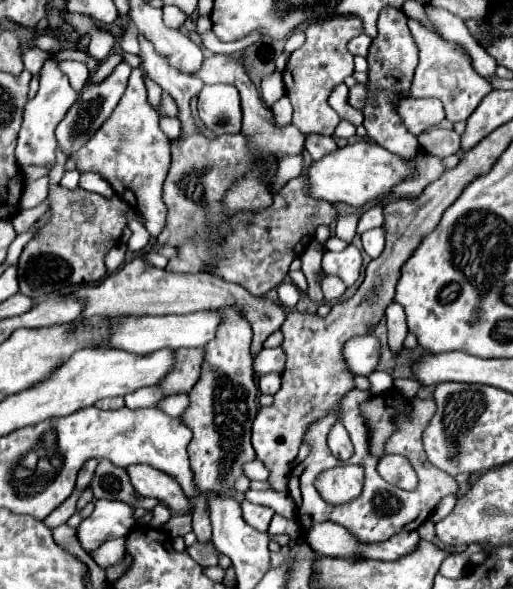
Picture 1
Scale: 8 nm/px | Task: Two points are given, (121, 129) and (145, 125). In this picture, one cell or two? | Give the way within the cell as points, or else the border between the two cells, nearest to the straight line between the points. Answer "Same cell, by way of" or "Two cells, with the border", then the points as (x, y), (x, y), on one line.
Same cell, by way of (147, 133)

